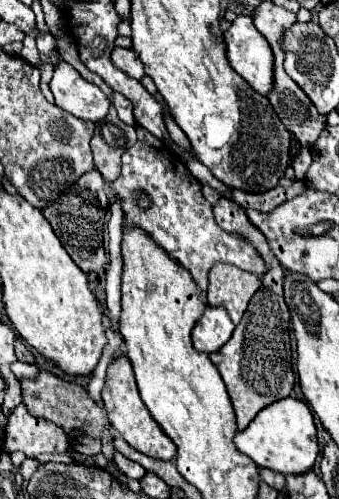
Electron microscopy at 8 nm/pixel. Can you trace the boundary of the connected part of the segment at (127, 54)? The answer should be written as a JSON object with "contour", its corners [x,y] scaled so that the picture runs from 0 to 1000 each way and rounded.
{"contour":[[[339,94],[333,98],[333,110],[327,110],[333,126],[369,142],[381,154],[416,162],[428,154],[428,138],[422,138],[422,126],[416,118],[404,114],[404,106],[392,98],[363,98],[363,94]]]}

